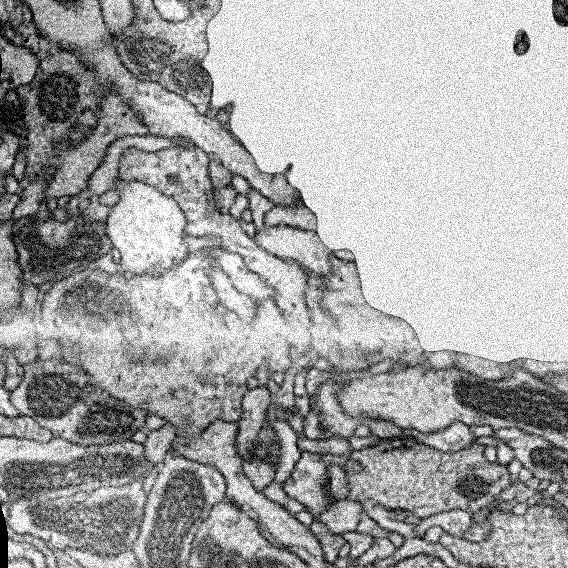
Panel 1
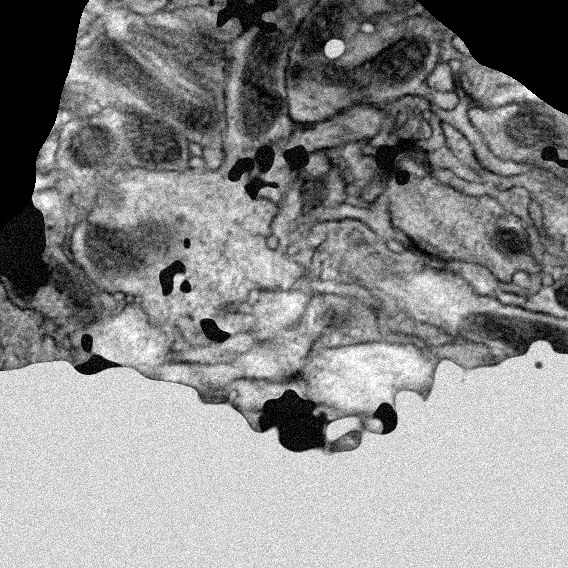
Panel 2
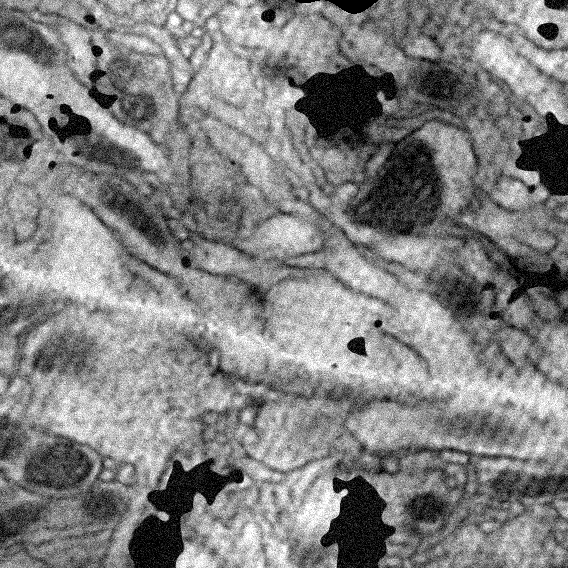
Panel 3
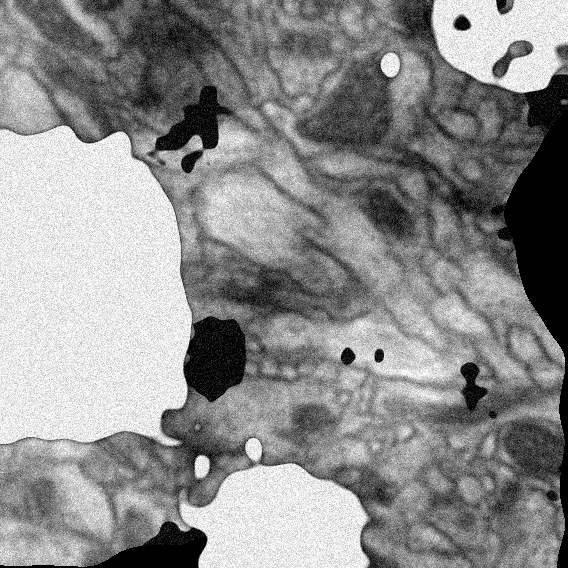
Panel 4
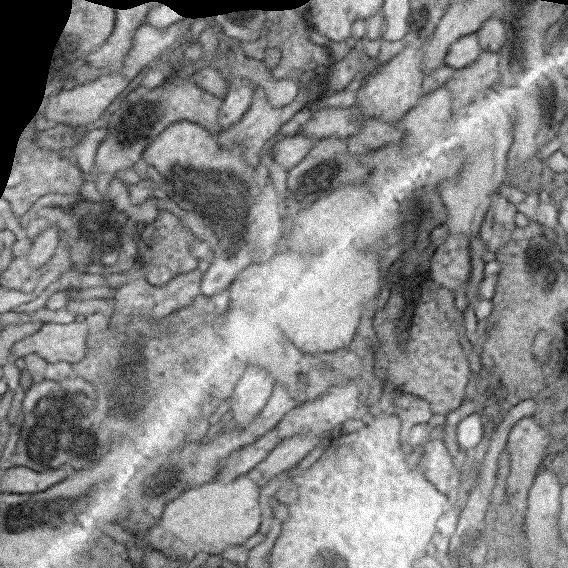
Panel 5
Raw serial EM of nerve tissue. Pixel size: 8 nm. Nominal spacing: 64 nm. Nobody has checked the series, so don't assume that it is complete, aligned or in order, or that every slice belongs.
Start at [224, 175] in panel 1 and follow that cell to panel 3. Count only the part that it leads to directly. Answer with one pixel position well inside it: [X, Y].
[160, 200]

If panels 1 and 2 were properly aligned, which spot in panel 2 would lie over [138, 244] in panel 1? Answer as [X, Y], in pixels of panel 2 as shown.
[134, 330]

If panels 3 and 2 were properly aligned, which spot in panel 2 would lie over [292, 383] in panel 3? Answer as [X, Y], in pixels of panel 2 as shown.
[333, 303]

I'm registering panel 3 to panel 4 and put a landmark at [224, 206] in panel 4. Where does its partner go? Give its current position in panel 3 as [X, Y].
[284, 302]

